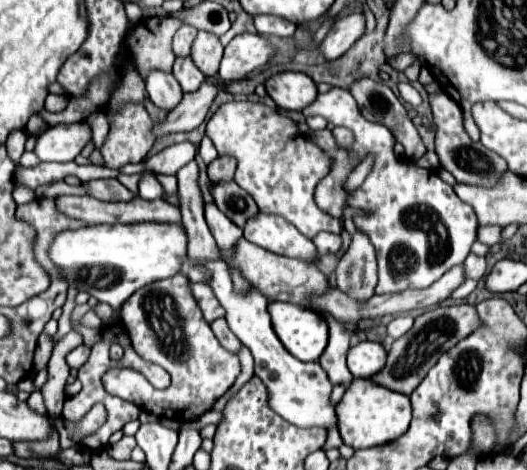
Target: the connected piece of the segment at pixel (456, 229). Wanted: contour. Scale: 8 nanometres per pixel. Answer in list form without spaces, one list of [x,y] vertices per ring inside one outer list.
[[[333,87],[317,95],[317,99],[303,109],[305,117],[321,115],[331,125],[349,127],[355,133],[355,143],[349,147],[353,161],[363,161],[371,151],[375,165],[363,185],[349,197],[351,207],[367,209],[367,217],[355,217],[355,225],[363,229],[375,251],[378,261],[378,283],[375,294],[395,293],[415,287],[429,287],[451,267],[461,265],[477,239],[475,211],[459,201],[451,185],[447,185],[431,169],[415,169],[403,165],[394,153],[396,140],[385,125],[367,121],[349,91]]]

